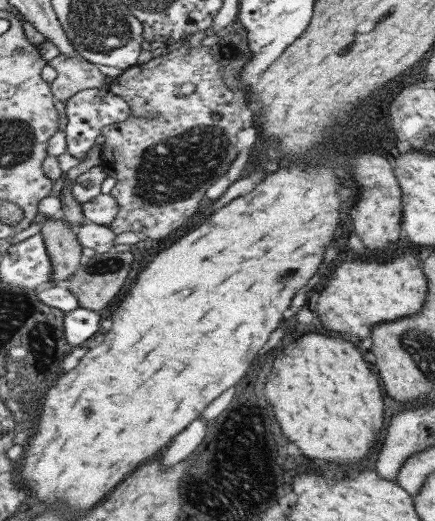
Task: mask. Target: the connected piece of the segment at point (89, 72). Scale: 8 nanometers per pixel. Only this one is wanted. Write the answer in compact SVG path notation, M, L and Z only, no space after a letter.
M58 53L46 65L50 65L56 73L55 79L50 83L50 91L55 101L65 104L75 93L108 87L108 83L103 84L104 75L97 70L97 66L77 56Z

